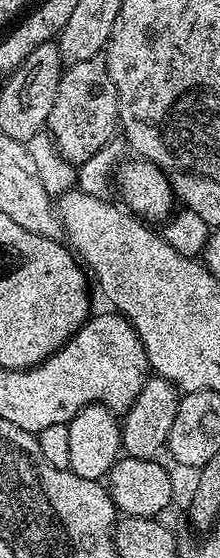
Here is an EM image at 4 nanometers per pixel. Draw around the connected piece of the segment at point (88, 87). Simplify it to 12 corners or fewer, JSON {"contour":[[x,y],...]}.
{"contour":[[105,58],[66,67],[46,122],[77,165],[119,130]]}

